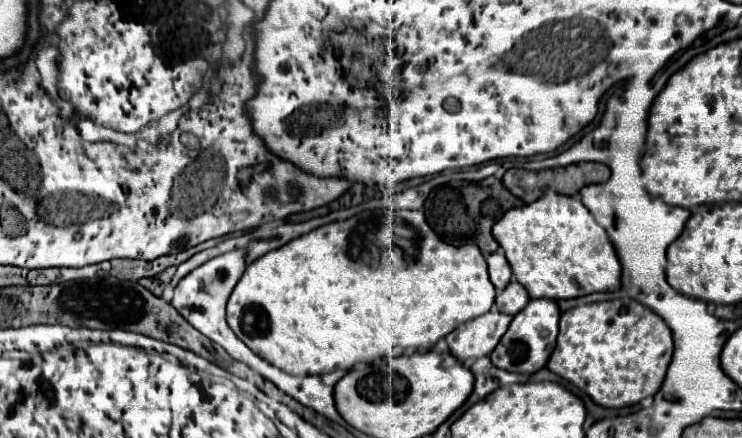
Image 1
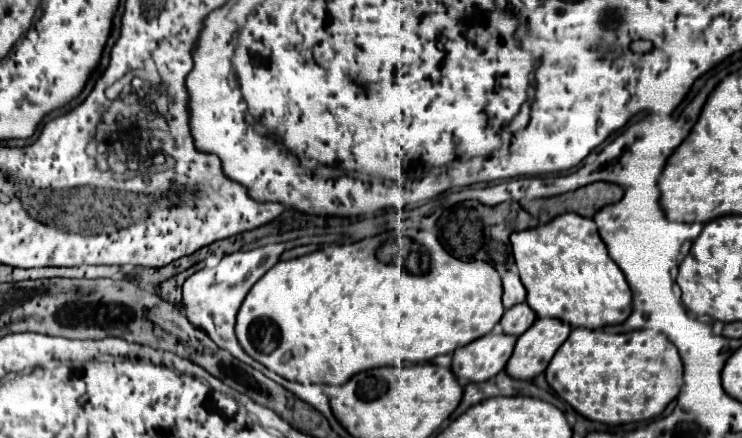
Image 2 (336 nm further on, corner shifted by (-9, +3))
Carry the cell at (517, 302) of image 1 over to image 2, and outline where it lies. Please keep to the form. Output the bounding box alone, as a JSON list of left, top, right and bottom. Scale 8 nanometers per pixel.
[500,302,536,336]

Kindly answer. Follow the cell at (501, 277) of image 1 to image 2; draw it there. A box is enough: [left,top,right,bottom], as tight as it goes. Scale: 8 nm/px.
[502,270,526,308]

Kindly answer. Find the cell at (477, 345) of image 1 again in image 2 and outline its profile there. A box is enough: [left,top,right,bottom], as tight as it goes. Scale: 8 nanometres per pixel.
[452,334,516,382]

